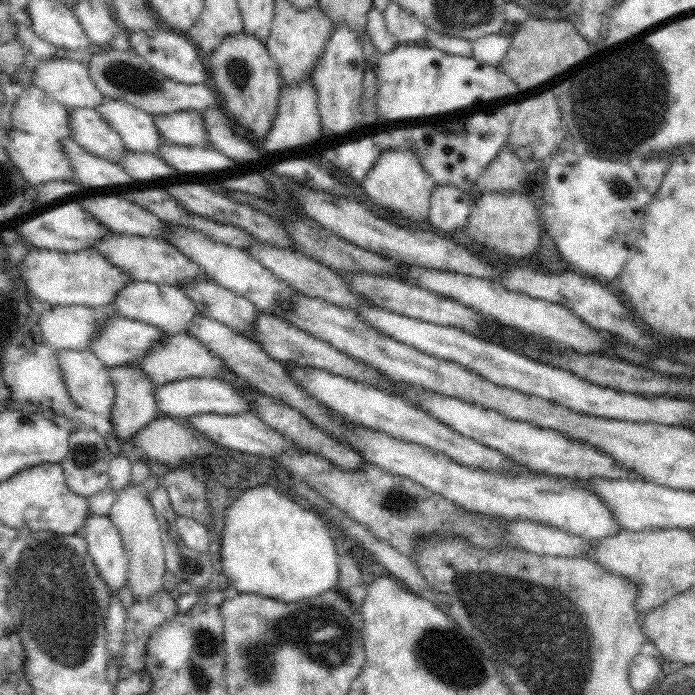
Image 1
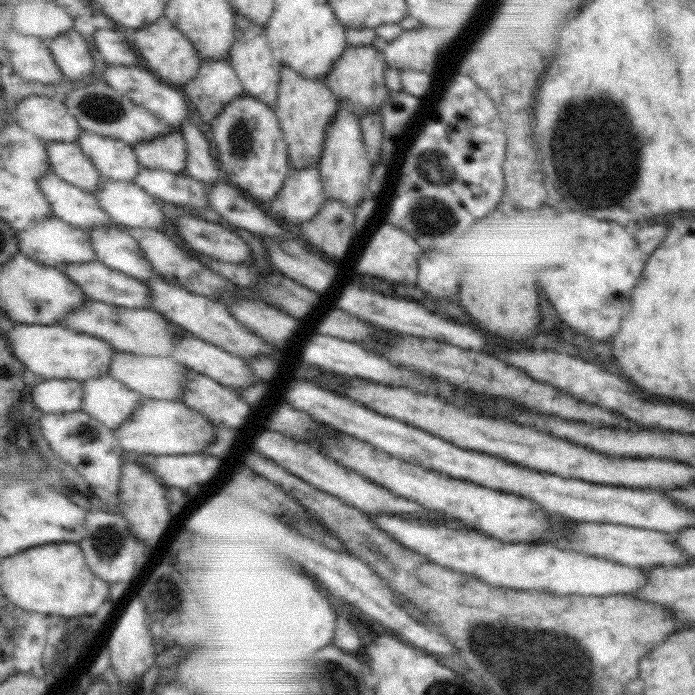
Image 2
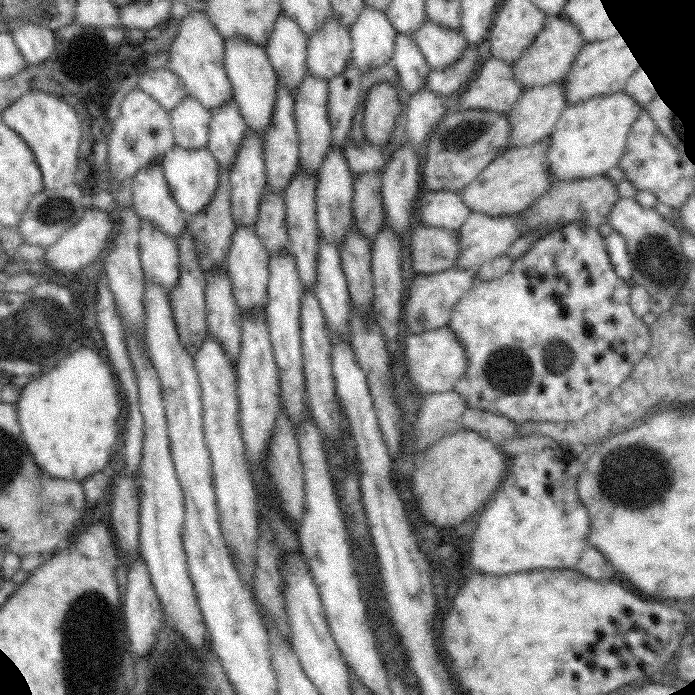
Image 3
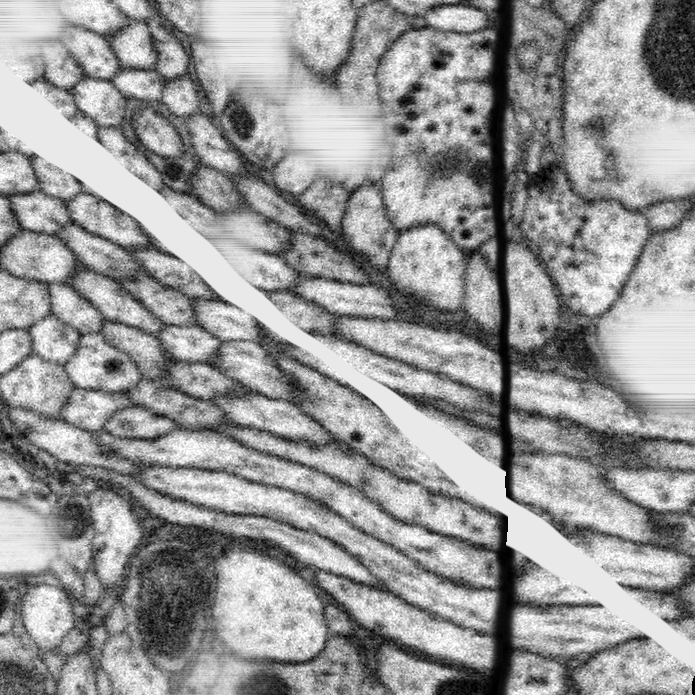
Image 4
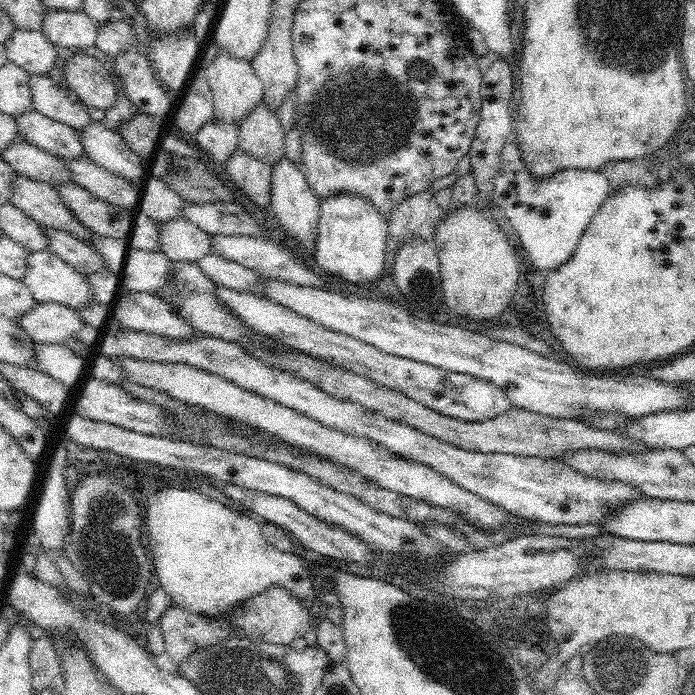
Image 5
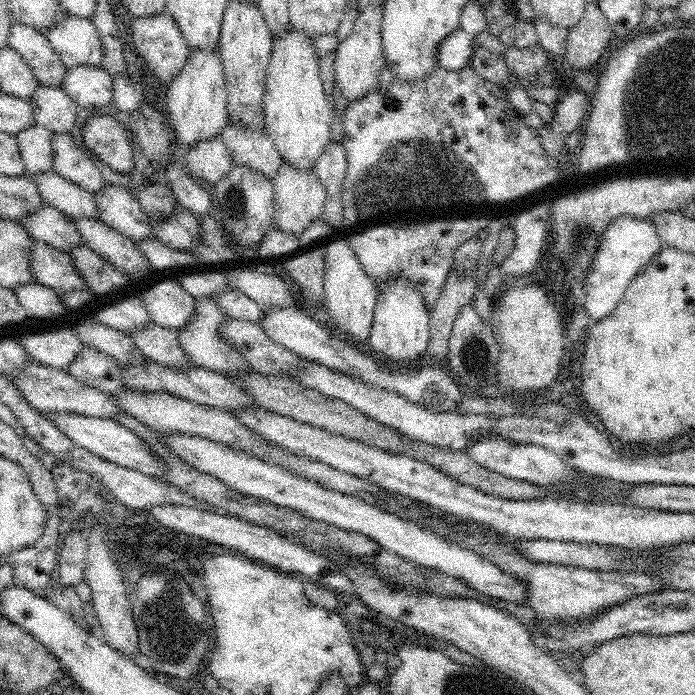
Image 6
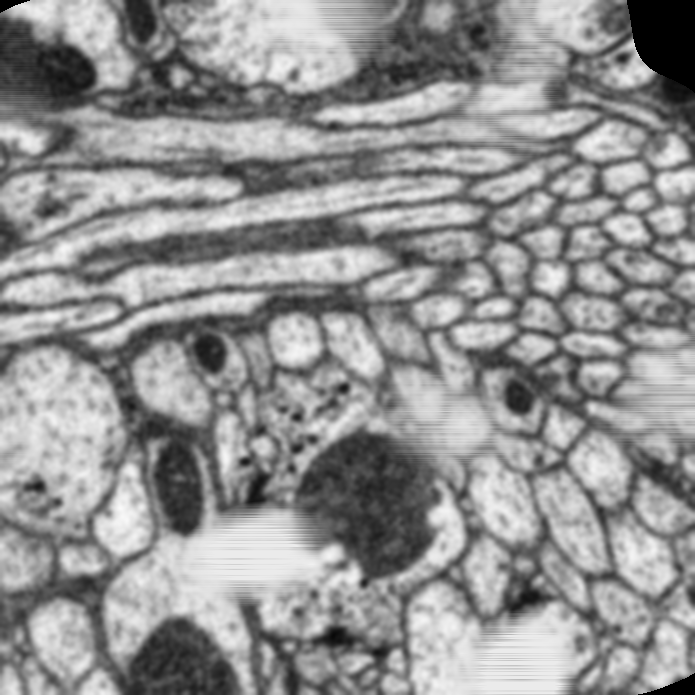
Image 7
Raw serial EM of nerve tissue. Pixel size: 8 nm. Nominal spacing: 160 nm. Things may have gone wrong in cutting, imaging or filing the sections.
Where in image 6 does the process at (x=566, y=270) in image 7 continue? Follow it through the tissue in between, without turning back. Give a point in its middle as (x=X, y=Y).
(x=166, y=303)

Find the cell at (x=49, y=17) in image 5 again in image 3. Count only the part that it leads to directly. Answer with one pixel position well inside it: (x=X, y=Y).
(x=411, y=66)

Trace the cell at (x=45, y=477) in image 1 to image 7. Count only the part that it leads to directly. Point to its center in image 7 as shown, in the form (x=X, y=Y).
(x=587, y=6)

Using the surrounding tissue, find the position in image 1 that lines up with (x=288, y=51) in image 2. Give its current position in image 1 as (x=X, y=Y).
(x=284, y=5)

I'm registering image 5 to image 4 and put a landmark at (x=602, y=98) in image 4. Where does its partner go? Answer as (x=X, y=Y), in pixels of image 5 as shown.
(x=555, y=47)

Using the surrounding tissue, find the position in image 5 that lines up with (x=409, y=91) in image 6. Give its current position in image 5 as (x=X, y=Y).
(x=353, y=12)

